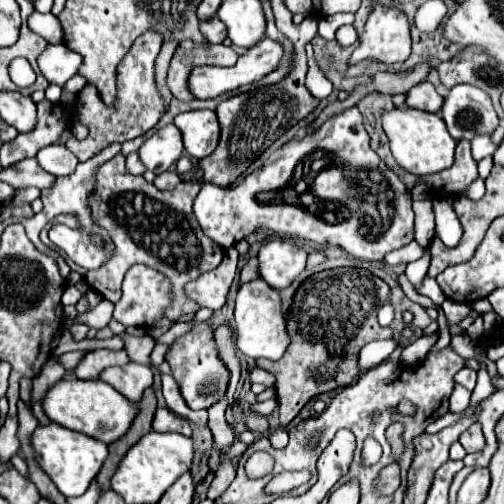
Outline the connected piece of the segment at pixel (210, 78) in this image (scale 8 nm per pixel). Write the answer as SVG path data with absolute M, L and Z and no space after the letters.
M262 39L262 43L258 43L258 47L252 47L244 55L240 55L234 67L216 67L216 65L214 67L212 65L194 67L192 73L190 73L190 91L198 99L214 99L214 97L218 97L218 95L222 95L226 91L236 91L238 87L260 81L268 73L276 71L278 65L280 65L282 55L284 55L284 49L282 49L282 45L278 41Z

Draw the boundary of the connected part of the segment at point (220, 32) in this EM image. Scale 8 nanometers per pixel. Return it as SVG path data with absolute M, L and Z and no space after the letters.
M218 17L202 21L200 31L210 43L224 43L224 39L226 39L226 25Z

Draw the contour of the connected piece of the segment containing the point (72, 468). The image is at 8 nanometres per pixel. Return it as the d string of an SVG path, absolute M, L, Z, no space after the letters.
M58 423L50 425L40 425L32 433L32 447L36 451L36 461L38 465L48 473L48 477L54 481L58 491L64 497L78 497L84 495L86 489L90 487L92 479L98 475L102 463L108 457L108 445L92 439L84 433L76 433L72 429L66 429Z

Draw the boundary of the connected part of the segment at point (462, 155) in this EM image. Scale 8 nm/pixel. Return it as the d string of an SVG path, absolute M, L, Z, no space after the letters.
M458 141L456 159L450 169L444 169L442 173L434 173L422 179L430 183L436 191L446 191L448 195L462 193L474 179L478 179L476 161L470 155L470 141Z

